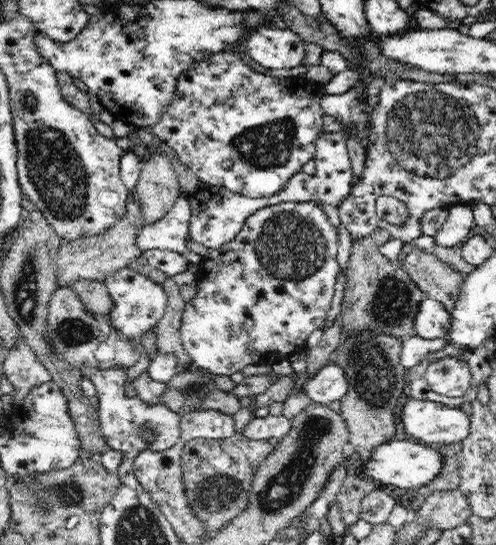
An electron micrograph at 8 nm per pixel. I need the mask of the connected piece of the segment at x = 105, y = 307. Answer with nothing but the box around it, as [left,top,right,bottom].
[70,279,114,317]

